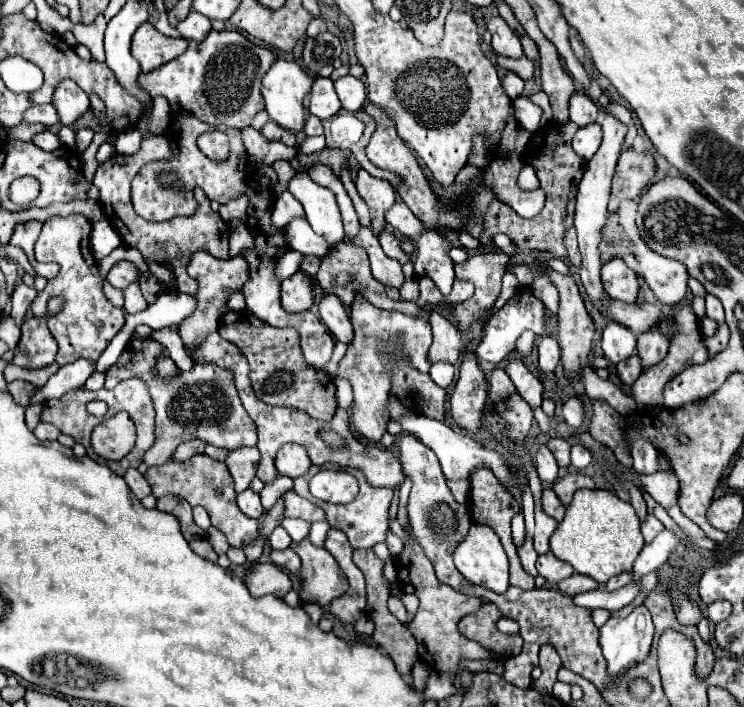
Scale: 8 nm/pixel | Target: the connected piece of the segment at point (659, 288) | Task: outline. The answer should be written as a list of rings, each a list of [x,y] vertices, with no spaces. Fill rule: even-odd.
[[[643,241],[635,245],[633,253],[637,259],[633,269],[647,281],[663,305],[677,305],[685,299],[689,275],[679,261],[653,253]]]

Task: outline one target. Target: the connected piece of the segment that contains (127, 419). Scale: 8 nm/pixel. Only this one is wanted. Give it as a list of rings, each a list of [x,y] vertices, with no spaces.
[[[125,411],[99,423],[91,435],[91,445],[103,459],[123,459],[135,445],[136,429],[132,418]]]

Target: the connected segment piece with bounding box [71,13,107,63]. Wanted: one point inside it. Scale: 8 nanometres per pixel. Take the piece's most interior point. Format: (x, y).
(91, 35)

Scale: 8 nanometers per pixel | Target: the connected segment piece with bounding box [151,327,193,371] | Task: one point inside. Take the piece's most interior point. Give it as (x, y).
(170, 339)

